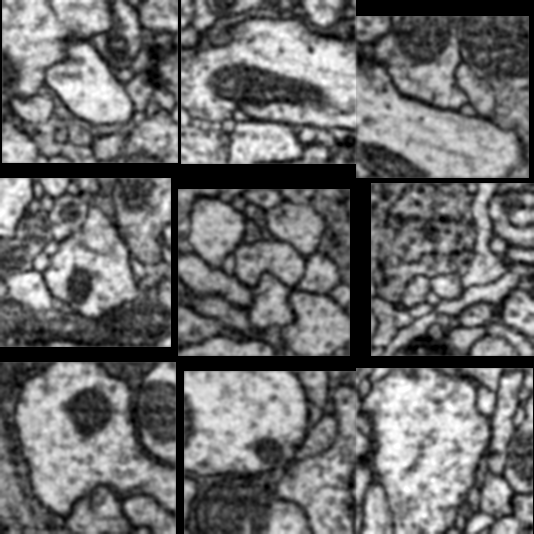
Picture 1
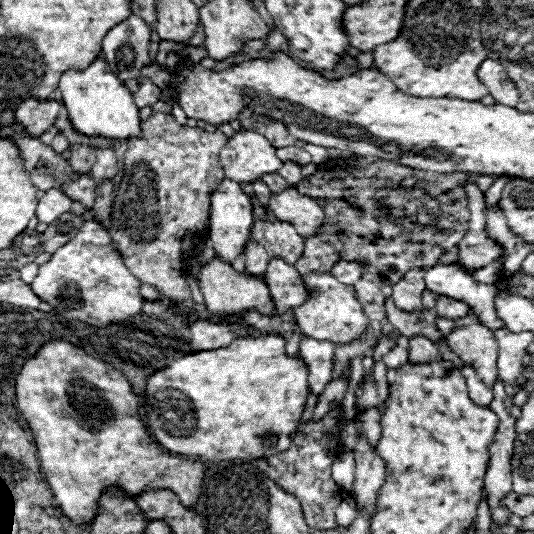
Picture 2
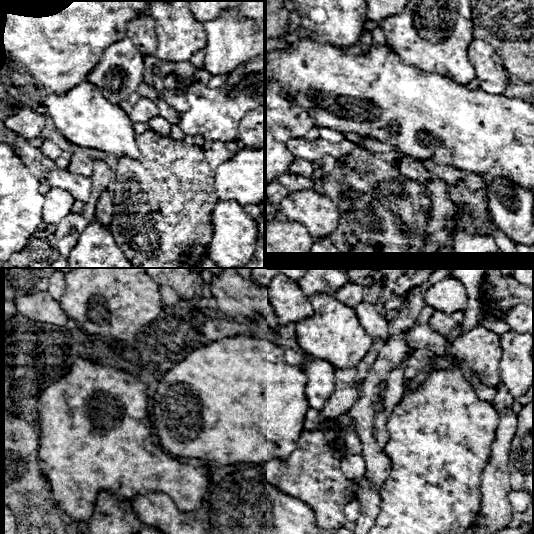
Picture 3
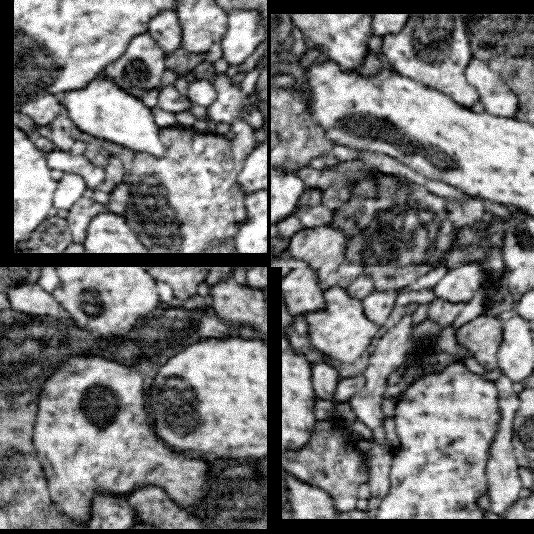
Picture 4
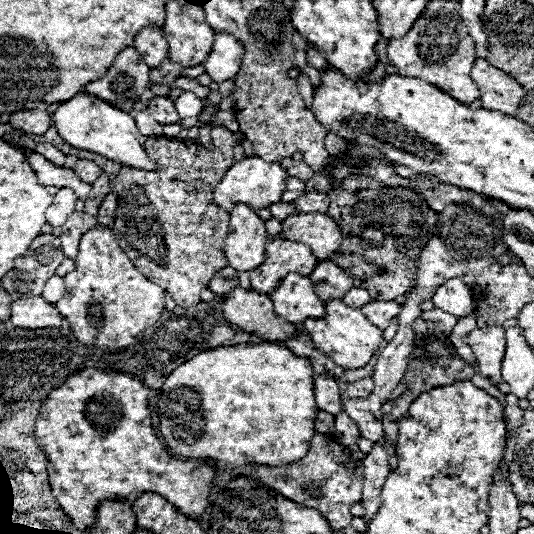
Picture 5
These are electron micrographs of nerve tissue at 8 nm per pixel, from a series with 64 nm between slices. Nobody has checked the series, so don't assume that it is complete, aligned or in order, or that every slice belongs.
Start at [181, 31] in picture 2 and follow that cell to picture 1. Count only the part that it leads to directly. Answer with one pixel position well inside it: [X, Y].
[165, 6]

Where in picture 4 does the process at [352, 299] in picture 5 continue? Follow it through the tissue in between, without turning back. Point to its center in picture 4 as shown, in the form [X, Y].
[360, 289]

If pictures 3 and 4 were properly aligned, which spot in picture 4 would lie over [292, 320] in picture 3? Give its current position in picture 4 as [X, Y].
[299, 310]

